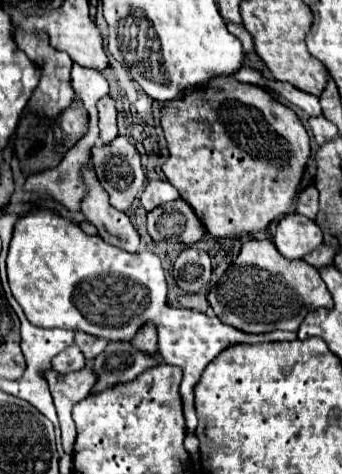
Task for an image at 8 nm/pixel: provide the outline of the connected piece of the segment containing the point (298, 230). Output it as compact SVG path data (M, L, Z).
M288 213L280 219L272 243L286 259L302 259L322 243L322 231L300 213Z

